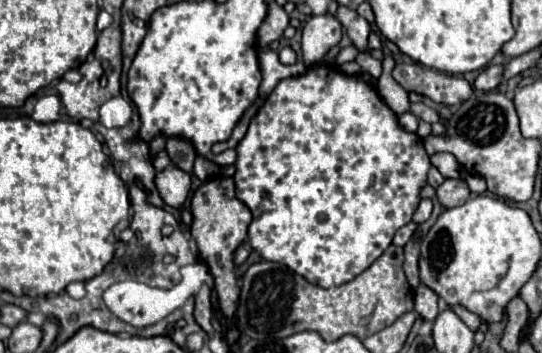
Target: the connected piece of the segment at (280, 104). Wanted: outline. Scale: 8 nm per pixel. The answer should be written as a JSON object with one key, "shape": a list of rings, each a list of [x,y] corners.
{"shape":[[[330,64],[282,80],[252,118],[236,152],[236,198],[252,212],[248,244],[264,260],[284,264],[322,288],[350,282],[382,256],[396,230],[412,220],[430,170],[422,138],[398,124],[398,116],[372,88],[370,76],[346,76]]]}

